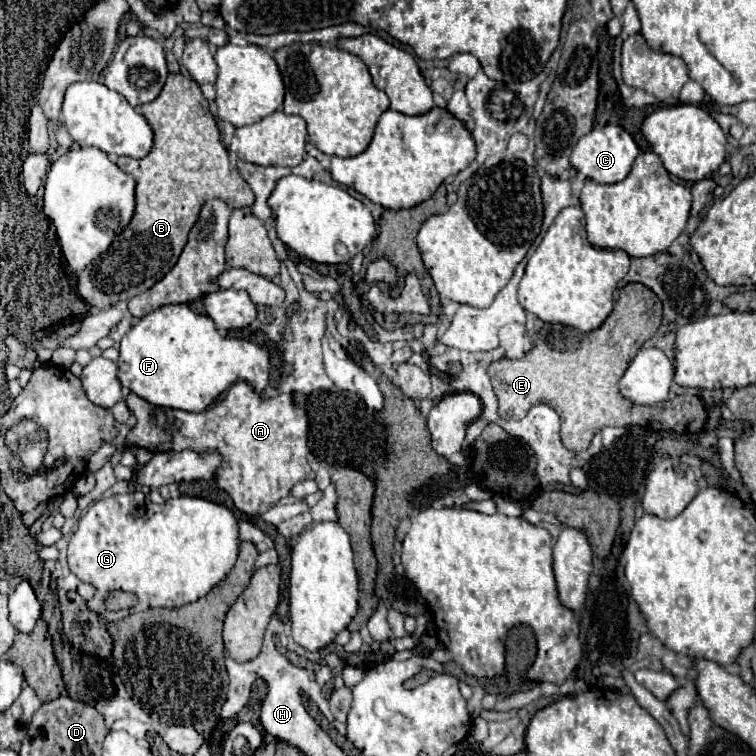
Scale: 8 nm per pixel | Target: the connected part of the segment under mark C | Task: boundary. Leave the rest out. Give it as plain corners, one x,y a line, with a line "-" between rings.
606,124
602,128
594,128
590,134
582,136
570,156
570,162
578,172
582,172
586,178
600,182
600,184
614,184
628,176
636,156
640,154
640,148
636,146
634,138
616,124

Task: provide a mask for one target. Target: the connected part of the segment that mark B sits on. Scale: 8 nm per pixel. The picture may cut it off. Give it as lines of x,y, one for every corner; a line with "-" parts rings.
170,74
162,92
156,100
140,106
140,112
146,116
154,130
154,146
146,158
134,160
134,158
118,158
118,166
132,174
136,178
136,212
132,222
126,226
126,230
112,242
112,246
90,264
78,280
78,294
96,308
108,308
116,302
126,302
132,296
152,288
162,276
170,272
170,268
176,264
182,248
186,246
188,232
198,220
198,214
202,210
202,204
206,204
212,198
220,198
228,204
230,210
234,208
248,208
254,204
254,194
246,180
240,176
238,168
230,162
228,152
222,144
220,130
216,124
216,118
210,114
208,102
202,96
200,86
184,74

